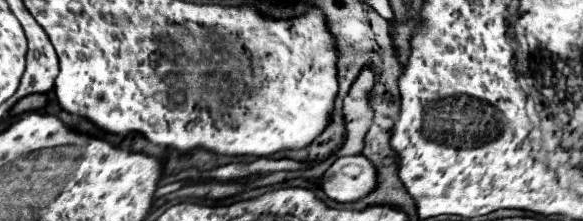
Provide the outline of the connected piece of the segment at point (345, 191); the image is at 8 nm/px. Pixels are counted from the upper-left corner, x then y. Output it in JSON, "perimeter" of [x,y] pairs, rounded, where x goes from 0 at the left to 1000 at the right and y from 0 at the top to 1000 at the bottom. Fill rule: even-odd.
{"perimeter":[[[623,701],[581,710],[554,792],[551,855],[557,882],[581,919],[599,919],[626,891],[647,837],[647,774]],[[561,837],[561,846],[557,846]]]}

